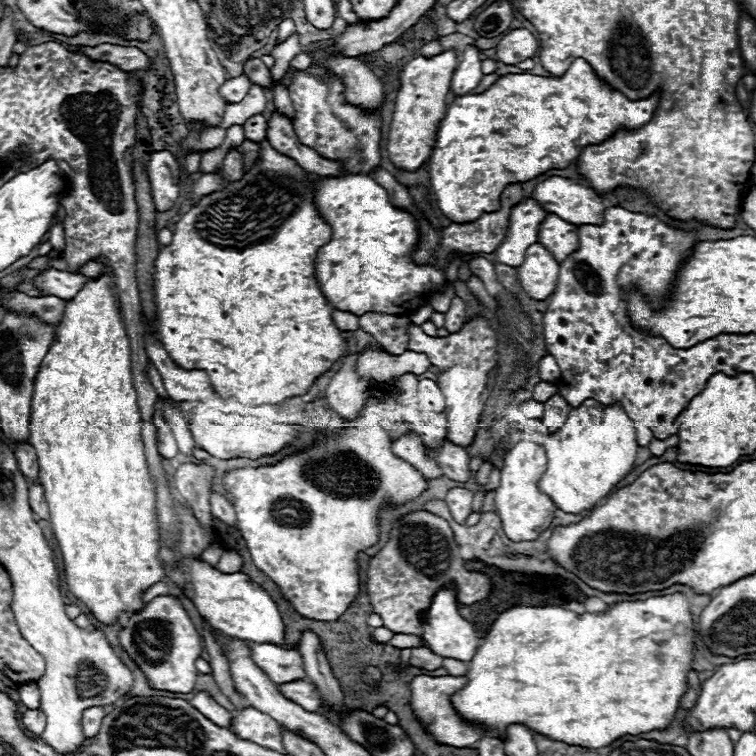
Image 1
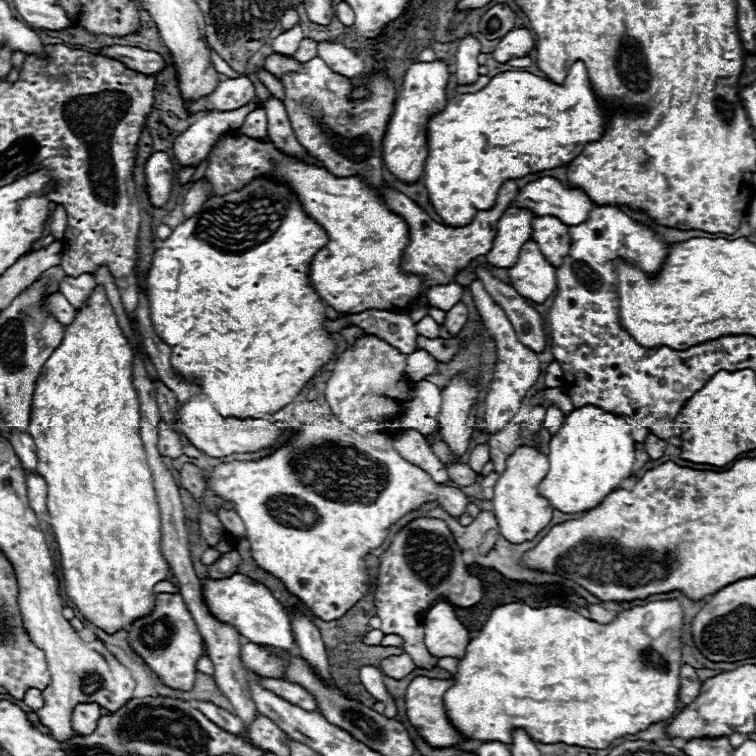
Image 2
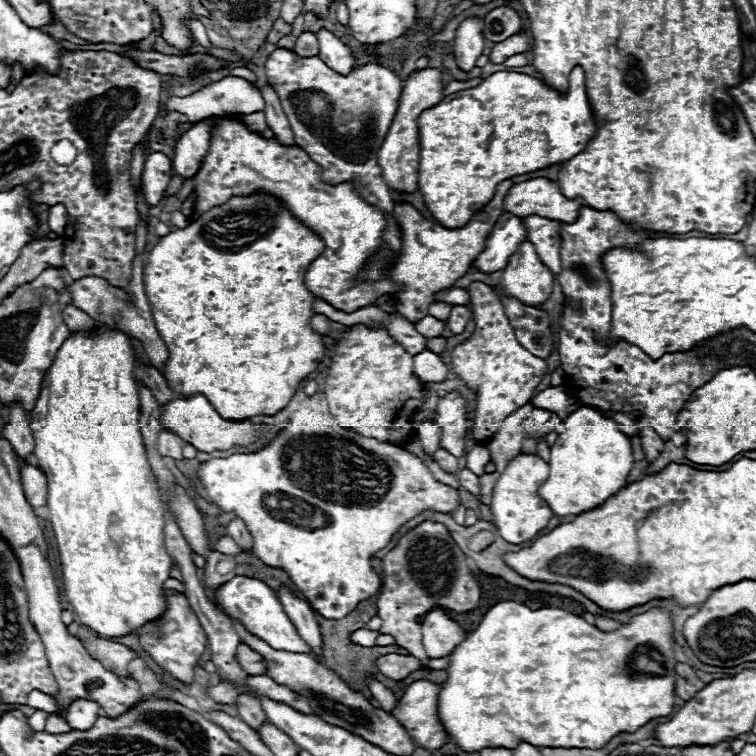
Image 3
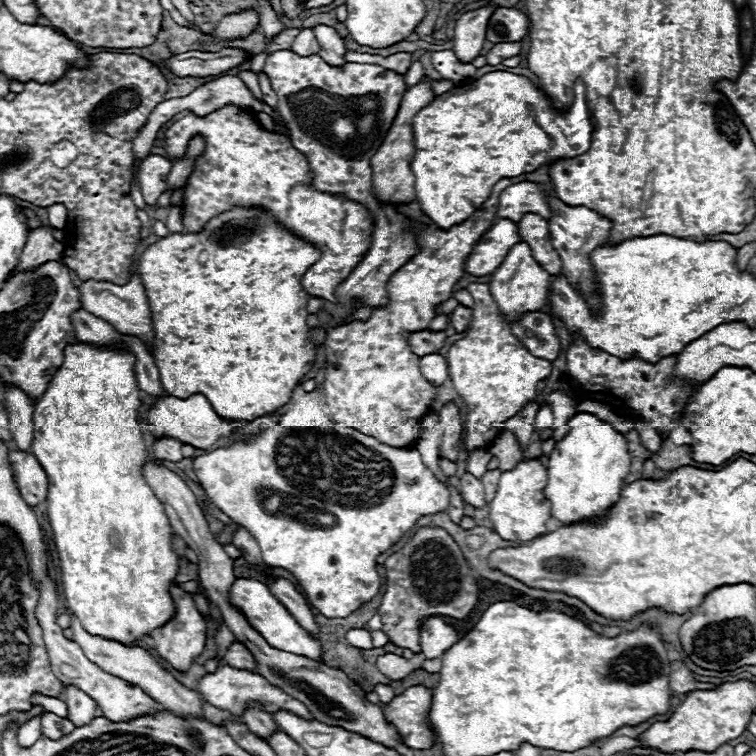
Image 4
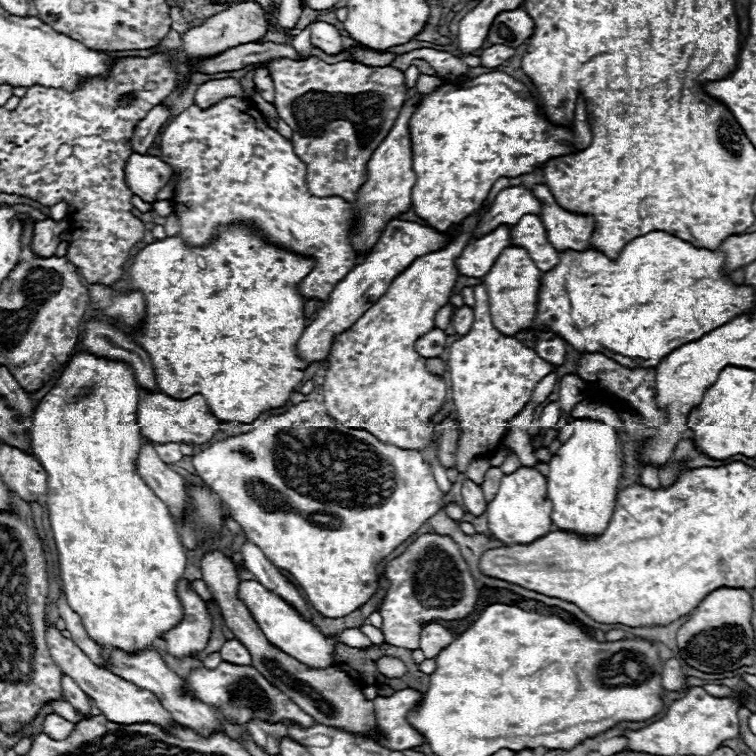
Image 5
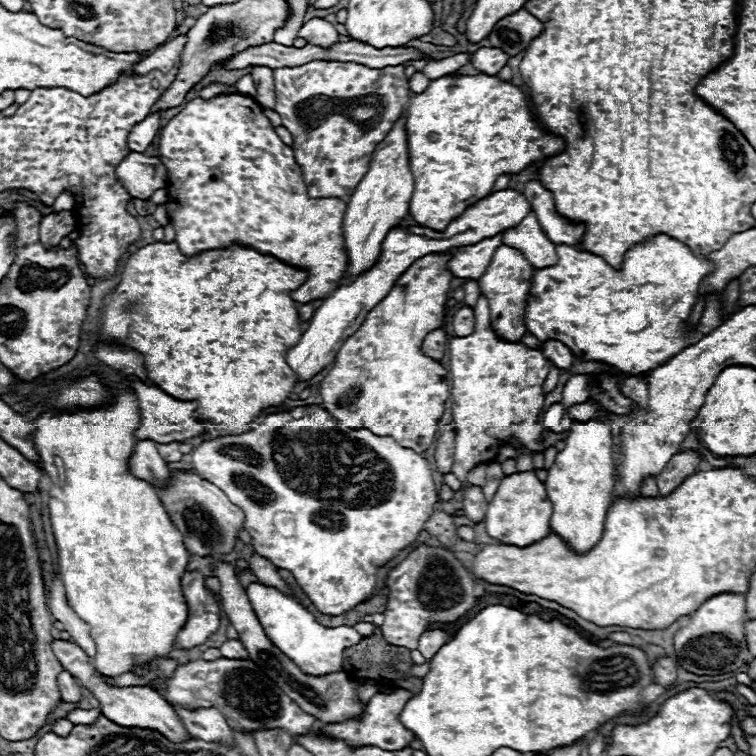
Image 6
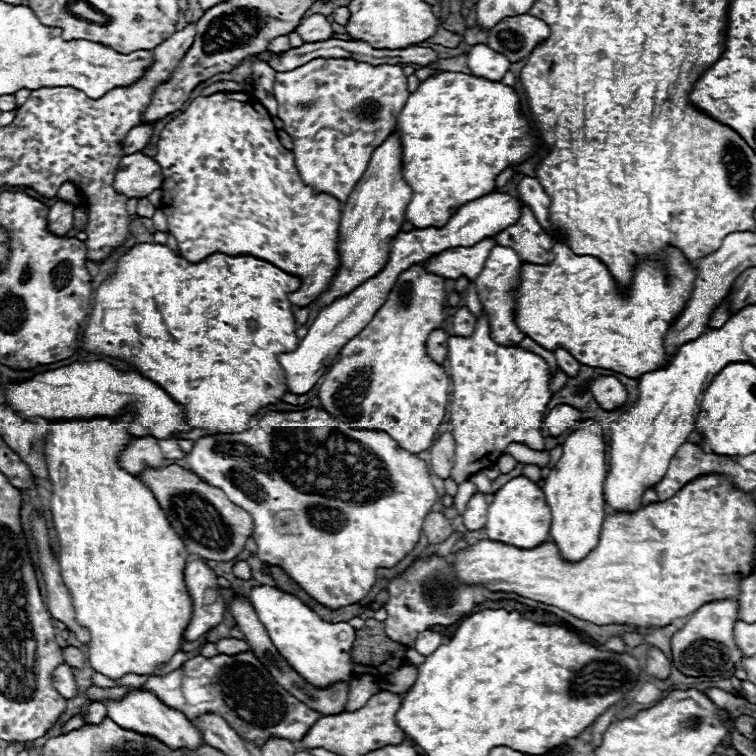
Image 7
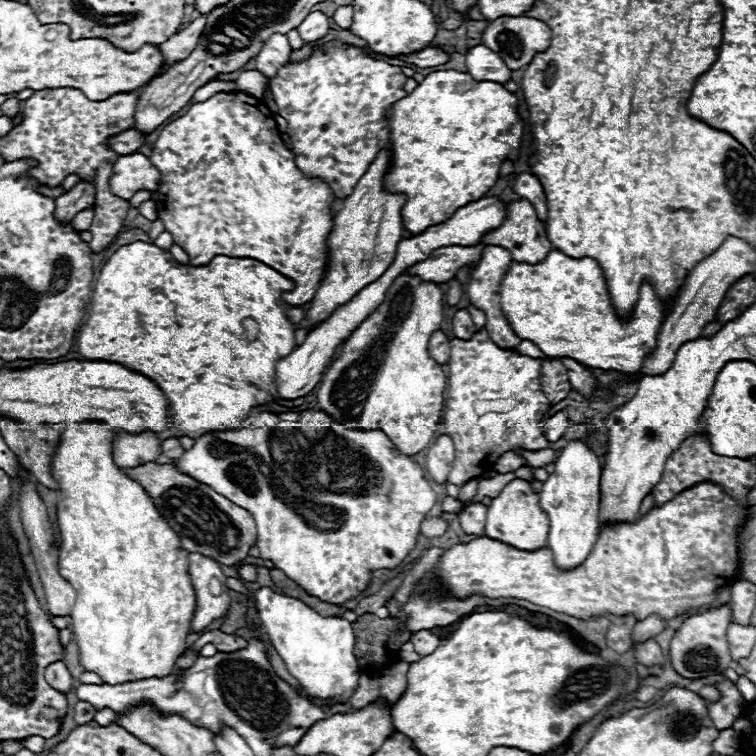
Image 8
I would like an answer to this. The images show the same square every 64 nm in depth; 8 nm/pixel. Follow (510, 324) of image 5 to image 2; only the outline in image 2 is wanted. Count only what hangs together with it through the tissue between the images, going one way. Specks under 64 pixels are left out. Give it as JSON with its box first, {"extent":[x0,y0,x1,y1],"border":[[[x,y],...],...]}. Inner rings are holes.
{"extent":[508,240,556,304],"border":[[[532,240],[520,248],[516,264],[508,268],[508,278],[522,298],[536,304],[542,304],[556,290],[556,268],[548,264]]]}

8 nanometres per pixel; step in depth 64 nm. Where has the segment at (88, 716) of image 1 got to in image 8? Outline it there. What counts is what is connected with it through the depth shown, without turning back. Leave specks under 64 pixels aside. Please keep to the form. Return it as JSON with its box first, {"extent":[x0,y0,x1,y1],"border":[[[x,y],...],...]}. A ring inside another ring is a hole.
{"extent":[46,660,74,694],"border":[[[58,660],[46,668],[46,682],[50,682],[50,686],[54,686],[56,690],[62,690],[64,694],[68,690],[72,690],[72,684],[74,684],[74,680],[62,660]]]}

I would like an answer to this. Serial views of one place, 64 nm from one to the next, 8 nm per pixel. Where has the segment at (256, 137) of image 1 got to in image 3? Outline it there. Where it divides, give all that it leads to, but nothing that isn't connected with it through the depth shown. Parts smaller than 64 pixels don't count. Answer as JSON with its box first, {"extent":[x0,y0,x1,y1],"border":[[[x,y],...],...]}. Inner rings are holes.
{"extent":[242,112,267,133],"border":[[[256,112],[248,115],[244,115],[242,118],[244,124],[252,132],[263,133],[267,128],[264,112]]]}

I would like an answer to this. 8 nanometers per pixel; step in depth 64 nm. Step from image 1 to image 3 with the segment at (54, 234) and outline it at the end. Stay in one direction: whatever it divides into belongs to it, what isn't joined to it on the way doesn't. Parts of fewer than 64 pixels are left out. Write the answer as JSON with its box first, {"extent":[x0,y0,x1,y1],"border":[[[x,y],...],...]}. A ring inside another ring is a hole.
{"extent":[48,204,68,234],"border":[[[54,204],[48,212],[48,224],[50,224],[50,230],[56,232],[56,234],[62,234],[64,232],[64,226],[68,222],[68,212],[62,204]]]}

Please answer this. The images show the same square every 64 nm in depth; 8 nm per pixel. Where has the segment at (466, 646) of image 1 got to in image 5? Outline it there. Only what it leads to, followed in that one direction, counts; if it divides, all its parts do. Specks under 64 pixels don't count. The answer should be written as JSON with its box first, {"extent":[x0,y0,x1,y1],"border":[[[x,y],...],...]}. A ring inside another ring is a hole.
{"extent":[420,624,454,658],"border":[[[426,624],[422,628],[422,634],[420,634],[420,650],[424,652],[426,658],[434,658],[440,650],[444,650],[450,642],[454,640],[452,632],[448,632],[446,628],[442,628],[440,624]]]}

